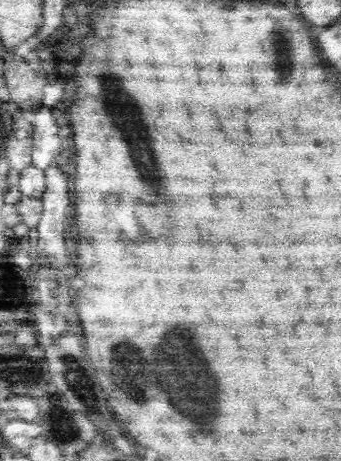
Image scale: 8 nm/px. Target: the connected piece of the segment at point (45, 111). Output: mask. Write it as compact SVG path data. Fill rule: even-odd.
M45 106L30 117L32 122L32 161L31 165L45 171L62 152L64 143L59 139L57 117L60 114Z

